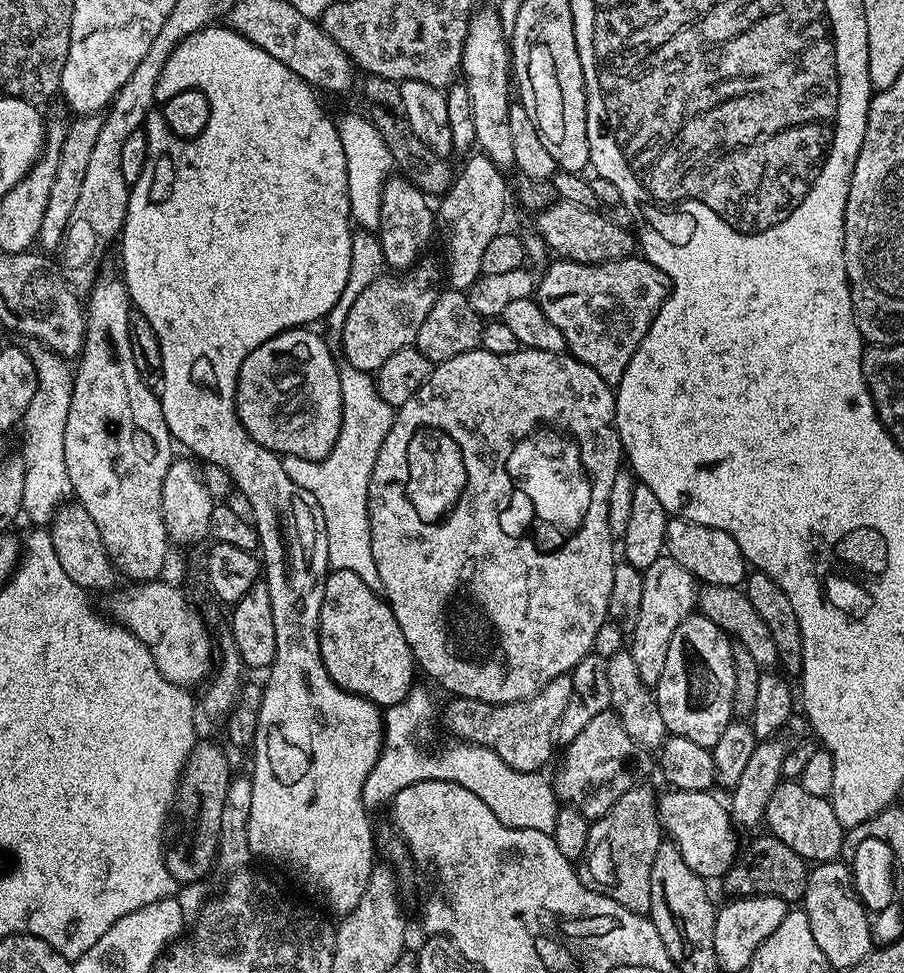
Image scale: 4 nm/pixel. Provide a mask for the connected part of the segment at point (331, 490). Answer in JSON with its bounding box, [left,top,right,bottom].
[286,370,394,586]

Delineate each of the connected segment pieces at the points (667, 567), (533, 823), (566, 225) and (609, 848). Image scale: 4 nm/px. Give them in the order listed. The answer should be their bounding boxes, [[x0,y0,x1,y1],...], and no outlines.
[[630,554,698,686],[450,742,558,833],[535,202,634,264],[588,782,662,913]]

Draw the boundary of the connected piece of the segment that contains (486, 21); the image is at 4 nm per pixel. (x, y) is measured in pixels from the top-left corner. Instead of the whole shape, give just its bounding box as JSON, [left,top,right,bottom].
[462,12,514,166]

